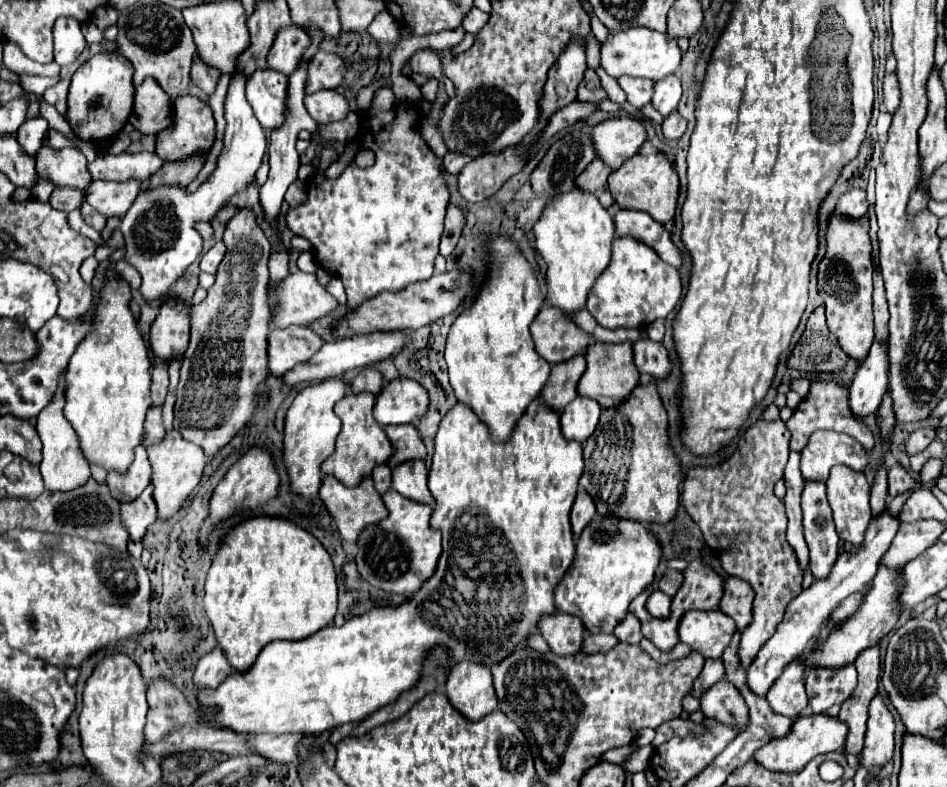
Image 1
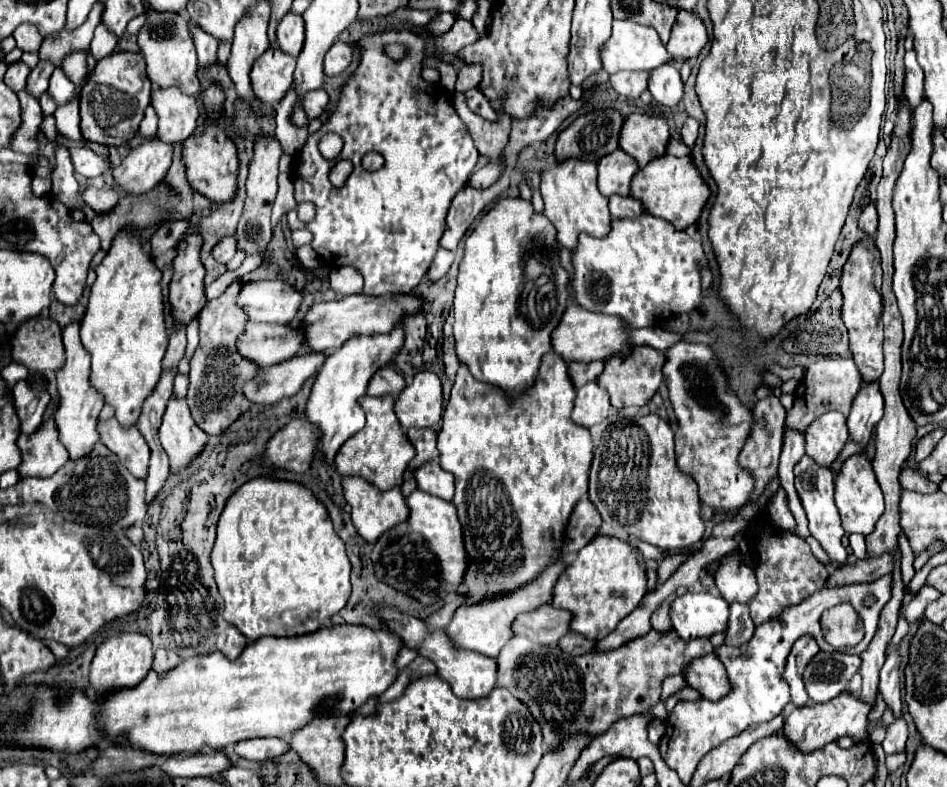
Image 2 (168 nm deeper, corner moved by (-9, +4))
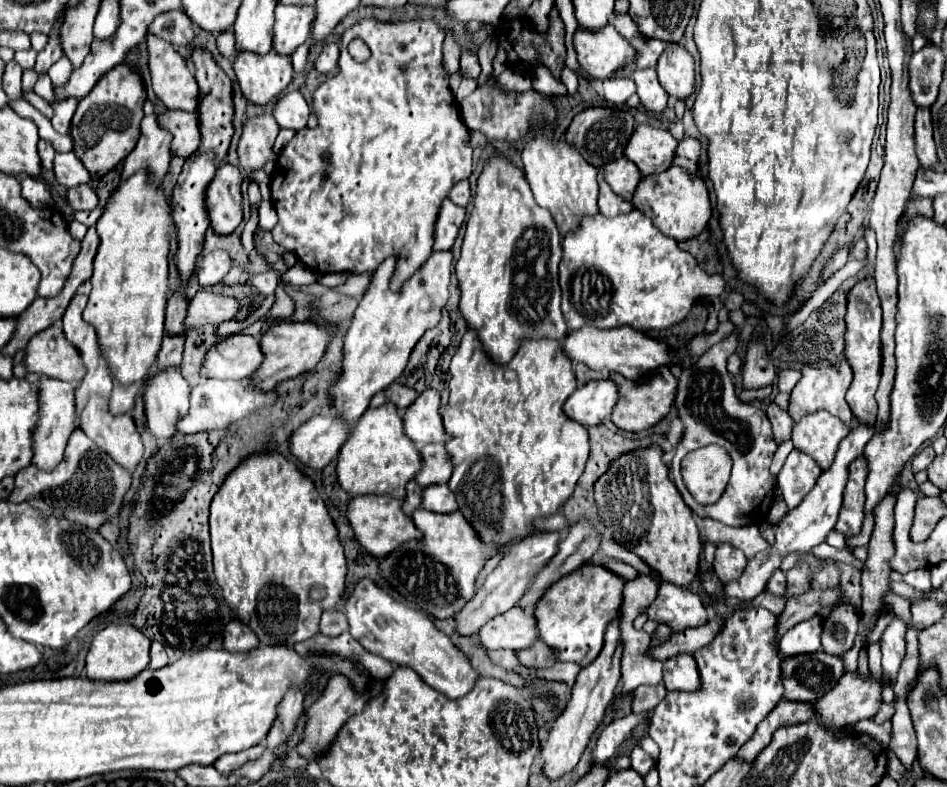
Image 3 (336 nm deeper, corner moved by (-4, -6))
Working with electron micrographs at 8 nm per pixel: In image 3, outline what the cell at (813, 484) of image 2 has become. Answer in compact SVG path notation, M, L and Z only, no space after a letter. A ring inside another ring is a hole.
M792 450L778 474L778 490L782 492L782 498L788 508L796 508L808 492L814 488L818 476L822 470L816 460L812 460L808 454L800 450Z

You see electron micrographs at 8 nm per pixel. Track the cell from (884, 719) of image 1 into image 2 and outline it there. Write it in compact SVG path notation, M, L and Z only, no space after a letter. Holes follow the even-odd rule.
M899 648L893 650L883 668L881 668L881 682L879 690L883 694L883 700L887 706L893 708L895 716L901 716L901 686L899 686L899 664L901 664L901 654Z

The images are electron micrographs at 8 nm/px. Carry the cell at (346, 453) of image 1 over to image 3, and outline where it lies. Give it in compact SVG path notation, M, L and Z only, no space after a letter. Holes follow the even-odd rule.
M392 402L378 408L368 408L358 424L352 428L346 444L336 458L336 476L352 498L358 494L390 494L404 498L404 486L420 472L420 454L402 432L402 418Z

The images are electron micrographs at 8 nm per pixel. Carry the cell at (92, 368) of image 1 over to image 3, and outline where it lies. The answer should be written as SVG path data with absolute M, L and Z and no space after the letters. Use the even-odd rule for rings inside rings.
M138 172L112 192L102 218L96 222L100 246L90 278L92 292L82 314L82 320L96 330L98 350L108 364L112 382L122 388L140 384L148 376L150 368L156 364L164 336L170 248L168 228L172 218L170 202L146 176L146 172Z

